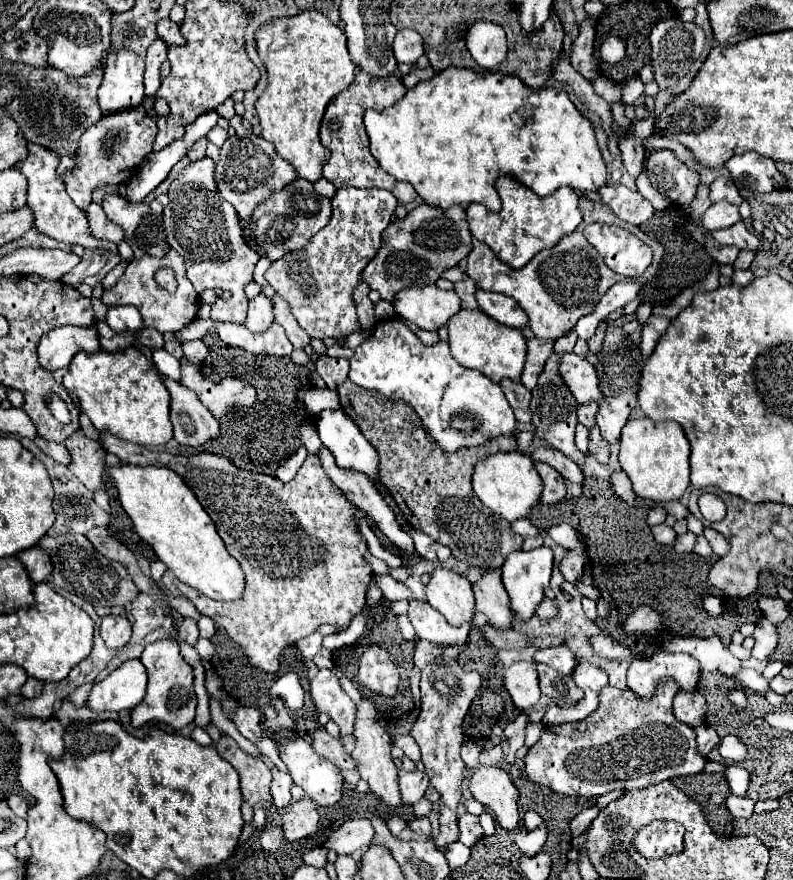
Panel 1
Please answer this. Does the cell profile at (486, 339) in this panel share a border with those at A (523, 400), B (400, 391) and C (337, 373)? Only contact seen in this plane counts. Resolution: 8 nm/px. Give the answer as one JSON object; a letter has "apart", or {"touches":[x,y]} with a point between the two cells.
{"A":{"touches":[509,379]},"B":{"touches":[468,367]},"C":"apart"}

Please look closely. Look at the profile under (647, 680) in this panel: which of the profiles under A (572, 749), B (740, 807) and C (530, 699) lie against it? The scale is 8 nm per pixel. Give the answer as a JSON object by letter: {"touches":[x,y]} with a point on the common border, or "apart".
{"A":{"touches":[653,692]},"B":"apart","C":"apart"}

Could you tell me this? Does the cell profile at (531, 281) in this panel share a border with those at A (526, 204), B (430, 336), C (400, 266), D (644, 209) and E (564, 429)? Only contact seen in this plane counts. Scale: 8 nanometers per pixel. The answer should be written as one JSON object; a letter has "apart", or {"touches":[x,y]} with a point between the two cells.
{"A":{"touches":[538,251]},"B":"apart","C":{"touches":[471,248]},"D":{"touches":[614,213]},"E":{"touches":[565,334]}}

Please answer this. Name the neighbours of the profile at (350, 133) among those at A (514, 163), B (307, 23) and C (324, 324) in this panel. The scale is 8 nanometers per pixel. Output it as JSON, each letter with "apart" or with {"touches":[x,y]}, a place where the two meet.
{"A":{"touches":[369,144]},"B":{"touches":[321,122]},"C":{"touches":[371,187]}}

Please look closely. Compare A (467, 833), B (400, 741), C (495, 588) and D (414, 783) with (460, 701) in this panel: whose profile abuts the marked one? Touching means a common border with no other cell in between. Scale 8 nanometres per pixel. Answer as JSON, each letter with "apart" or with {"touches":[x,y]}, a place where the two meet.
{"A":{"touches":[458,828]},"B":{"touches":[416,744]},"C":"apart","D":{"touches":[427,777]}}

